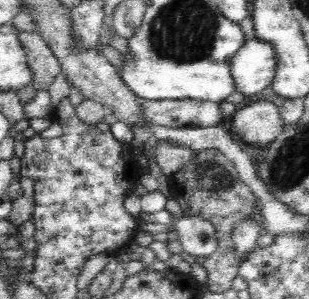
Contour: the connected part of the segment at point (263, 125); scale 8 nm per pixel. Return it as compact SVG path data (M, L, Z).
M262 97L238 106L231 116L232 129L248 146L263 149L277 139L283 127L281 108Z

